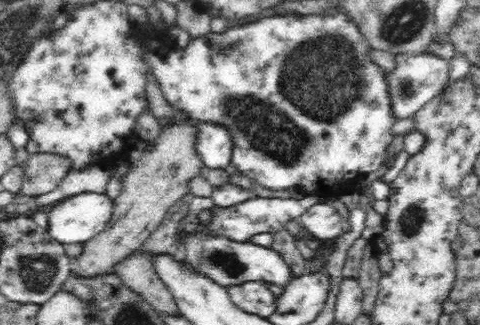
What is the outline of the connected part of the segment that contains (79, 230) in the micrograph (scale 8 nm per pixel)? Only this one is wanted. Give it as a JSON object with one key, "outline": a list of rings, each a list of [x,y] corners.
{"outline":[[[79,194],[47,208],[48,233],[61,244],[83,244],[105,230],[113,200],[107,194]]]}

